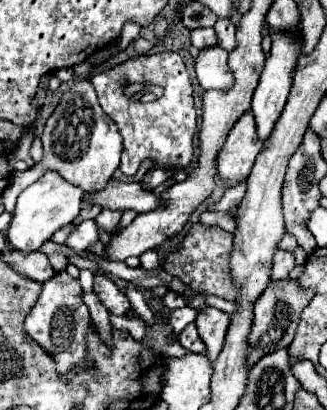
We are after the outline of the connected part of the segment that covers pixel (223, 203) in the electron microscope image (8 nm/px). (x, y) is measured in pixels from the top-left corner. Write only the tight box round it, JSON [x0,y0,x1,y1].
[212,180,246,212]

